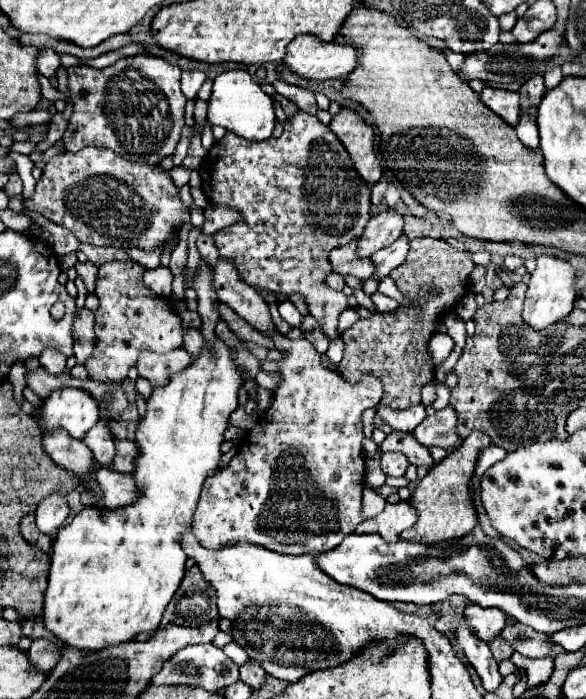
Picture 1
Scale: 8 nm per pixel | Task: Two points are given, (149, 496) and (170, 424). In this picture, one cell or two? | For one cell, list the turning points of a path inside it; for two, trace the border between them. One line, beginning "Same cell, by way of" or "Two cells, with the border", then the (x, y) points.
Same cell, by way of (159, 460)

